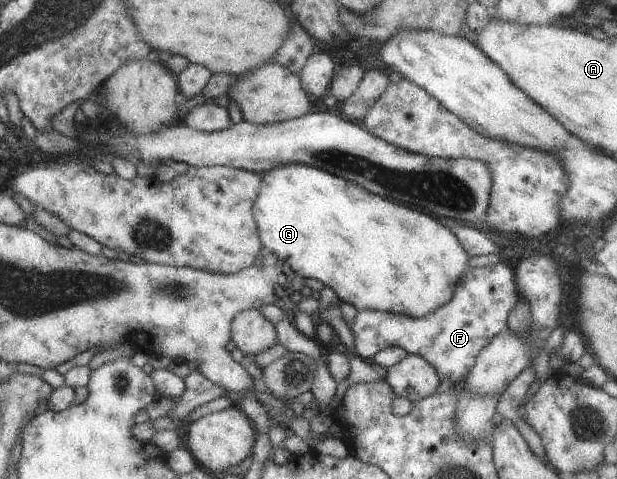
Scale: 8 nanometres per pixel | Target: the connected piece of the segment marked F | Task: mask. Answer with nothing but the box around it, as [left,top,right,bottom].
[349,262,522,385]

